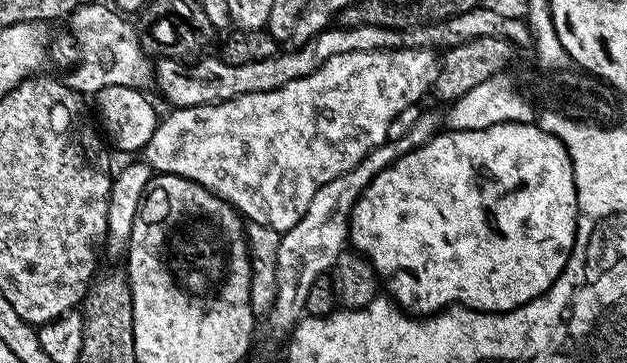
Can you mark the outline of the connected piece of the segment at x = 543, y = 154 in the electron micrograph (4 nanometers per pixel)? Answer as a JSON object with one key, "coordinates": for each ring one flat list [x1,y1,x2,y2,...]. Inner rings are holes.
{"coordinates":[[535,122,499,123,477,131,450,131,437,133,410,153,399,155,358,197,348,221,348,238,351,246,369,259,381,280,388,282,387,294,401,311,413,317,427,317,450,307,469,307,471,311,512,311,526,305,531,299,545,295,557,277,566,269,576,240,576,186,570,153,558,137,546,133]]}

